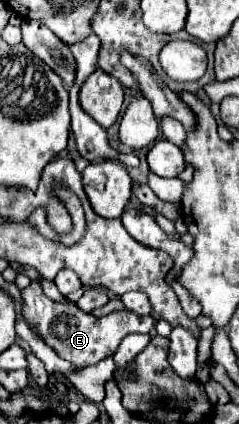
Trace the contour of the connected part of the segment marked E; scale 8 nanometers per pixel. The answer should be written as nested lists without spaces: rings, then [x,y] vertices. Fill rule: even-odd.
[[[30,282],[30,286],[22,290],[22,318],[36,330],[36,334],[46,342],[46,346],[50,346],[60,358],[72,362],[78,370],[98,364],[108,356],[114,356],[124,336],[132,332],[148,334],[154,328],[152,316],[138,316],[128,310],[114,310],[108,316],[96,318],[82,312],[72,302],[54,302],[44,296],[38,282]]]

